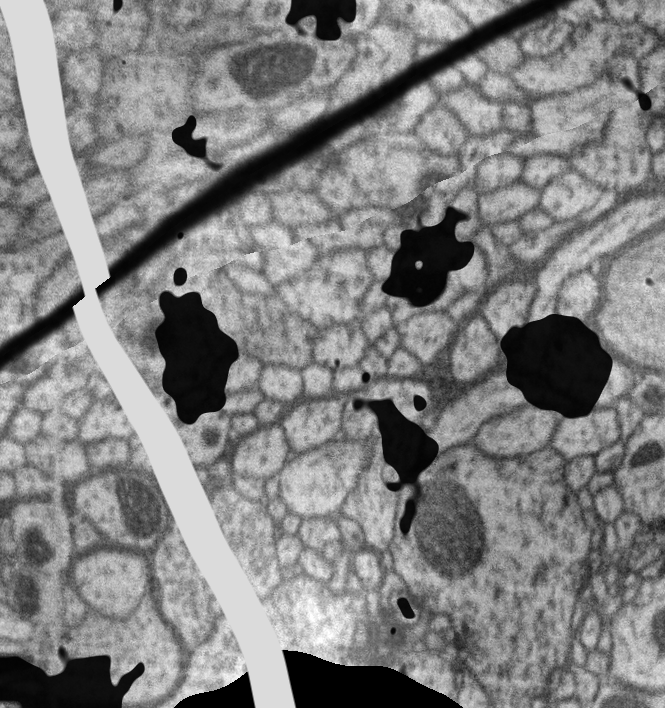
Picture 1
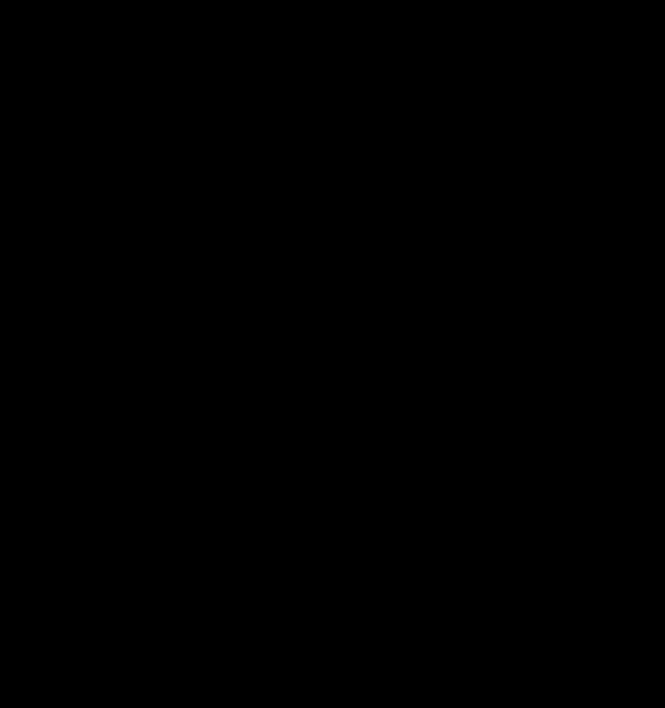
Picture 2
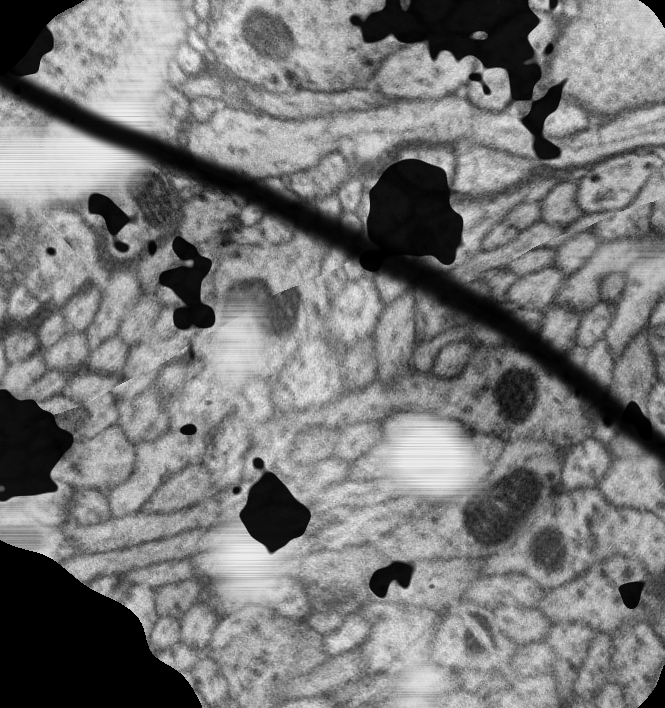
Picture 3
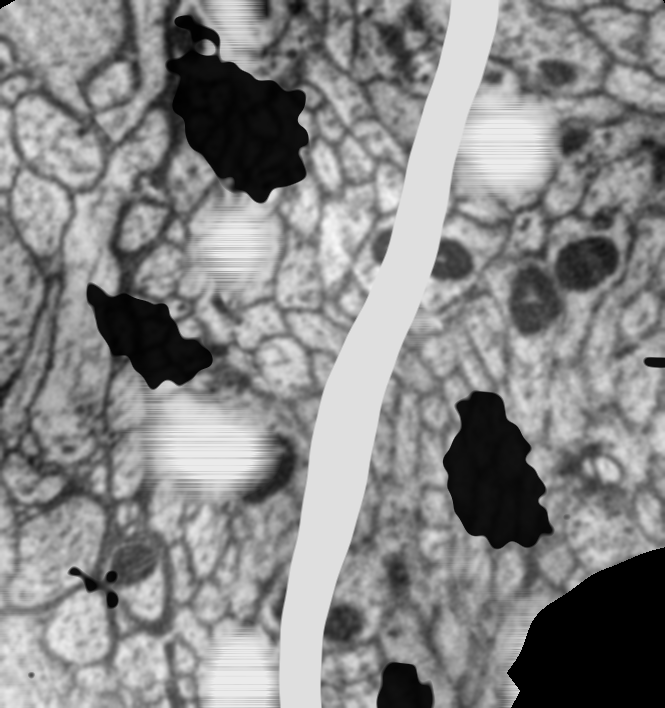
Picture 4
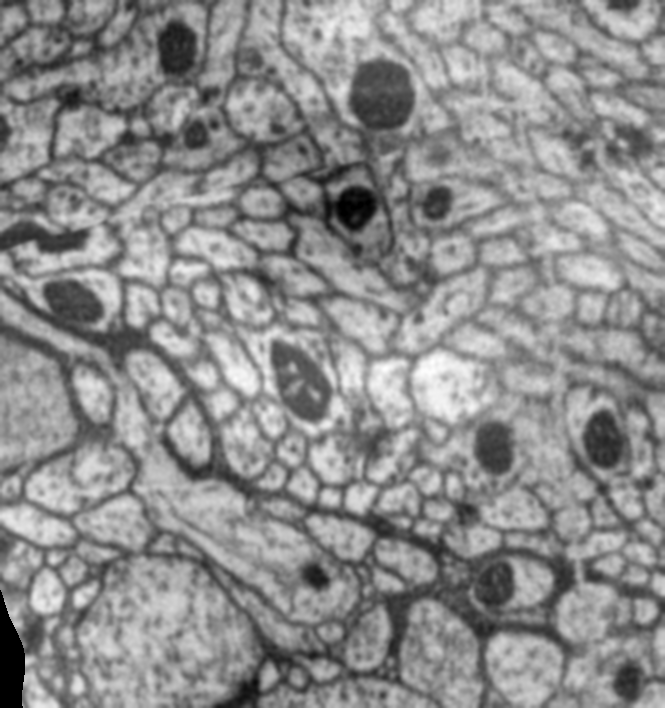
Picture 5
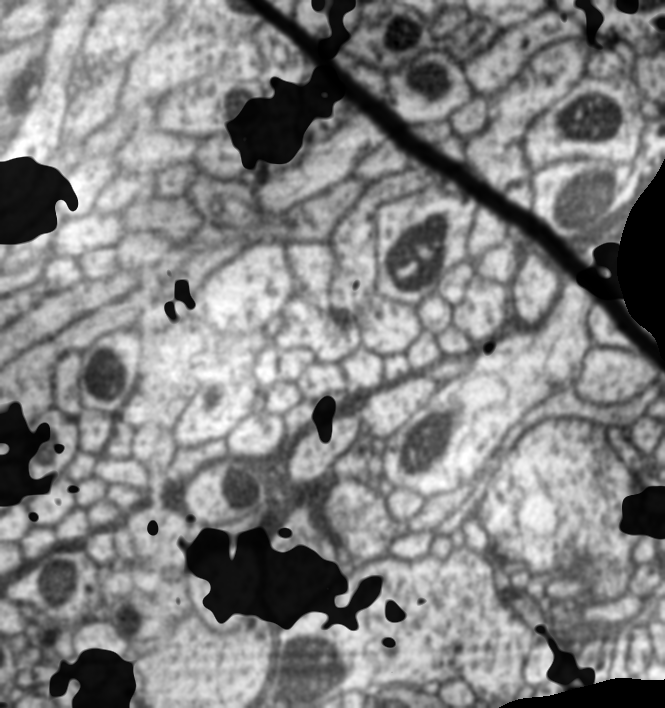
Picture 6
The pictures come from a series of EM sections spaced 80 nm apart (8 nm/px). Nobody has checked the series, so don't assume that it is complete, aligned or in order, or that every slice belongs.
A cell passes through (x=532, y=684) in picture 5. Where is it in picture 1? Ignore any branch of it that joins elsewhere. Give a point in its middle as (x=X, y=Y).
(x=111, y=583)

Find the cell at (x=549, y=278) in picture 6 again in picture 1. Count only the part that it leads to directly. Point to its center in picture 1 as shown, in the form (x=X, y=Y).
(x=474, y=352)

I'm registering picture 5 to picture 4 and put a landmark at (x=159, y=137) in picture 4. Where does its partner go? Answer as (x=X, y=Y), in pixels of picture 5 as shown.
(x=155, y=378)

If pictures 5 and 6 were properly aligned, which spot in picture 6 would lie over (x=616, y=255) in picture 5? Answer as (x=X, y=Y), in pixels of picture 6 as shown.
(x=74, y=219)

